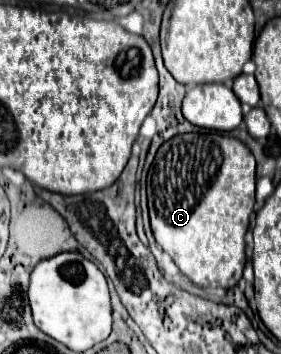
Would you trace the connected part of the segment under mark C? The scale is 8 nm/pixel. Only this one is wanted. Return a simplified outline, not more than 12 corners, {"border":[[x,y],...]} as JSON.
{"border":[[178,134],[146,176],[152,234],[198,286],[246,262],[256,162]]}

